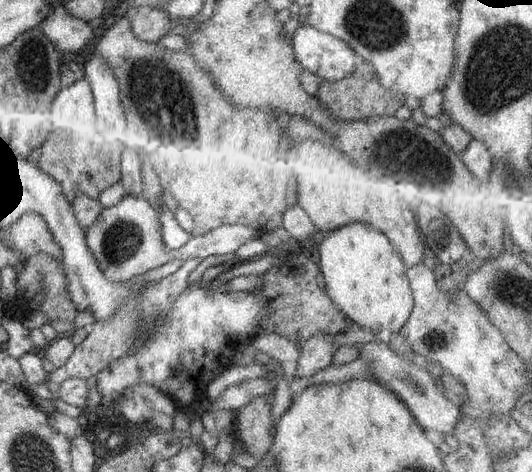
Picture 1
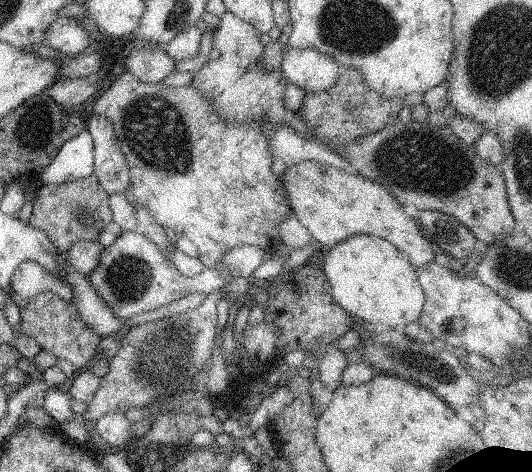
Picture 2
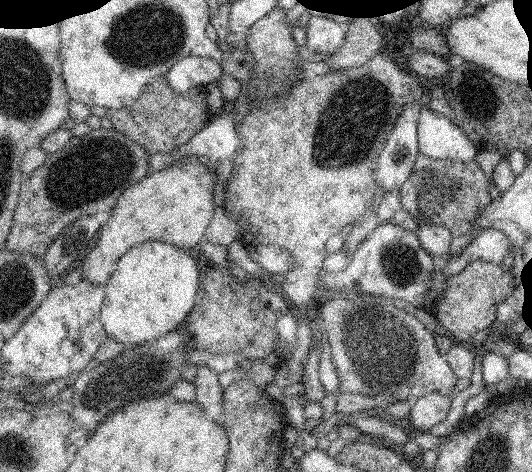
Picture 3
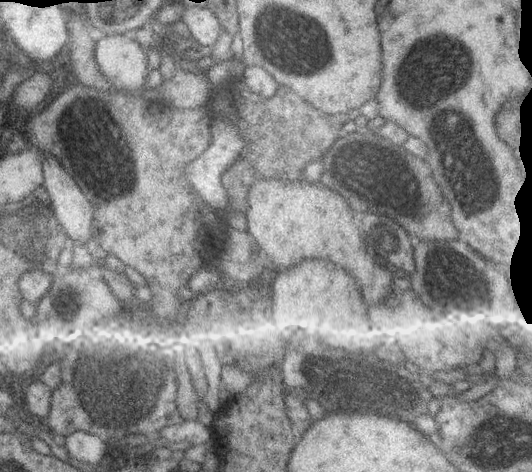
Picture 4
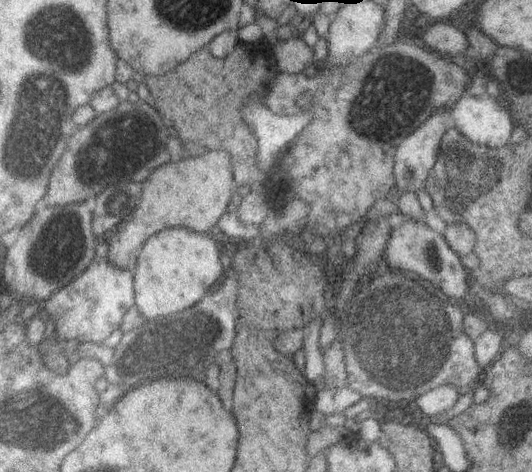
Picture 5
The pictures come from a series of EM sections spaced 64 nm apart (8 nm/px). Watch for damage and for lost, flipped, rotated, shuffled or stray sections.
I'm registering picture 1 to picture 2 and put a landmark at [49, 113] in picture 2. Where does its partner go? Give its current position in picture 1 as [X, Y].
[46, 51]

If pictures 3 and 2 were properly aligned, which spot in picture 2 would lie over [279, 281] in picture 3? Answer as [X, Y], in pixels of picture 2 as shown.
[251, 280]

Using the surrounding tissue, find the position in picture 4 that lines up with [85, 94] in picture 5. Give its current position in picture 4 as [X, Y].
[407, 127]

